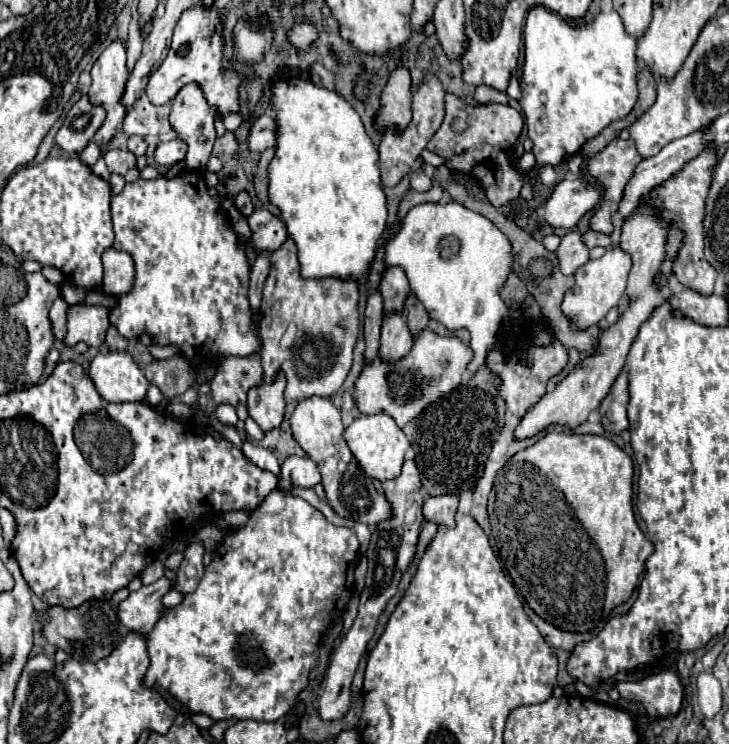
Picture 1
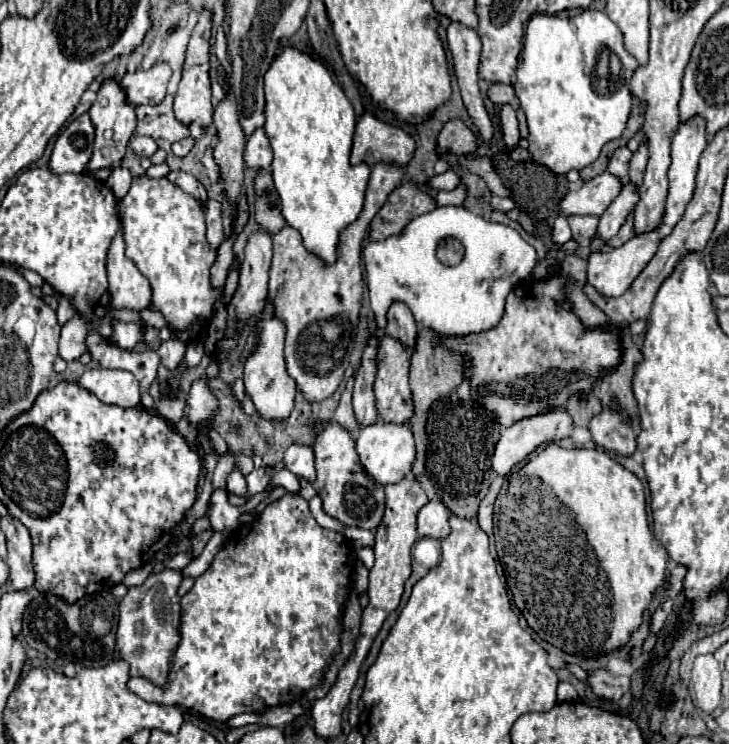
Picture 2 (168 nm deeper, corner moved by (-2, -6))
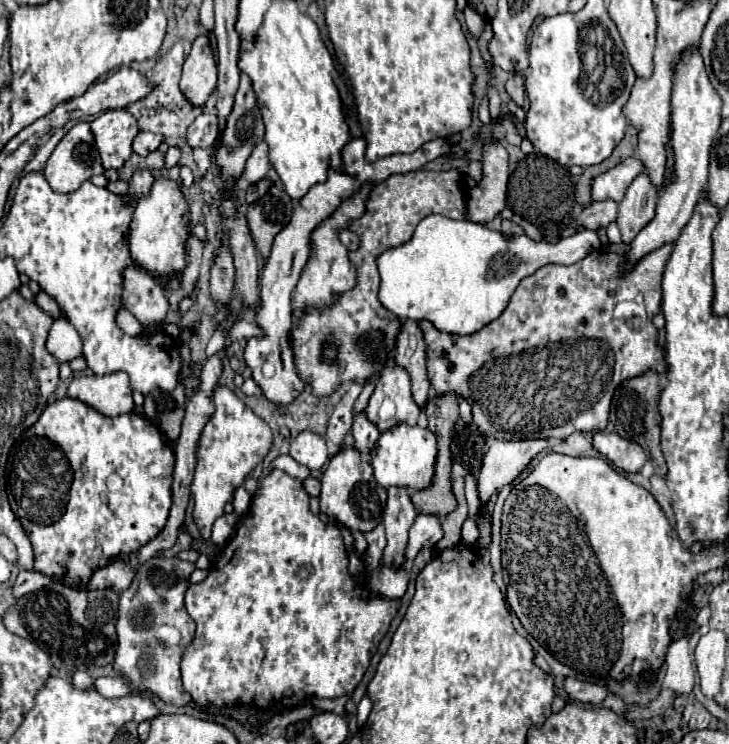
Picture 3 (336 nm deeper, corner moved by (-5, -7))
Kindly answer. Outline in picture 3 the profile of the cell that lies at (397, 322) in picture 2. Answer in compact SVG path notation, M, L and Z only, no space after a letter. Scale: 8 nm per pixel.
M415 320L403 322L395 348L395 364L407 370L413 386L413 400L425 408L431 396L431 384L425 368L425 340Z

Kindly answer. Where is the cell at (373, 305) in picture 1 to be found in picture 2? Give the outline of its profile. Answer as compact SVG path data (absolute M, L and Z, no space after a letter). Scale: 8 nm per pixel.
M372 335L362 355L362 363L356 371L354 381L354 413L360 425L370 425L376 421L376 397L374 397L374 379L378 371L378 339Z

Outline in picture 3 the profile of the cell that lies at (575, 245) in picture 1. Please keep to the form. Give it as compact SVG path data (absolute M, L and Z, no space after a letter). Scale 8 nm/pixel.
M599 200L591 202L591 206L583 208L579 220L587 230L597 230L599 226L607 226L617 218L617 202L615 200Z

